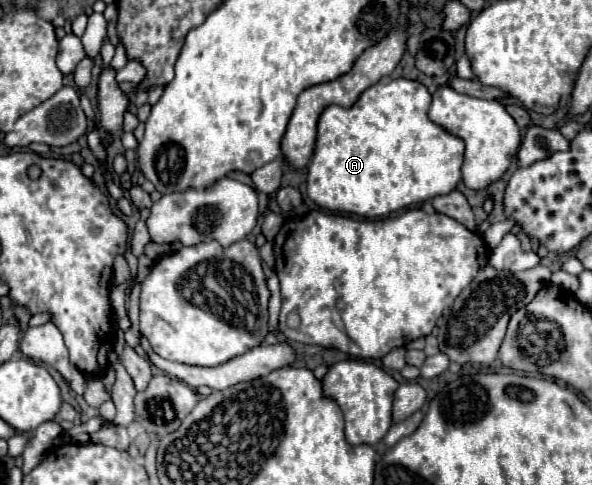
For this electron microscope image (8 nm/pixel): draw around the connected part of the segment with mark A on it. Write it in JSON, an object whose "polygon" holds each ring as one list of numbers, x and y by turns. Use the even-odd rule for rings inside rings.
{"polygon":[[397,78,381,80,369,86,359,100,349,106,327,106,317,124,315,154,307,172,307,196,321,208,331,212,359,214,363,218,379,218,421,200,431,200,439,194,449,194,461,180,465,144,433,124,427,116,431,94,417,80]]}

